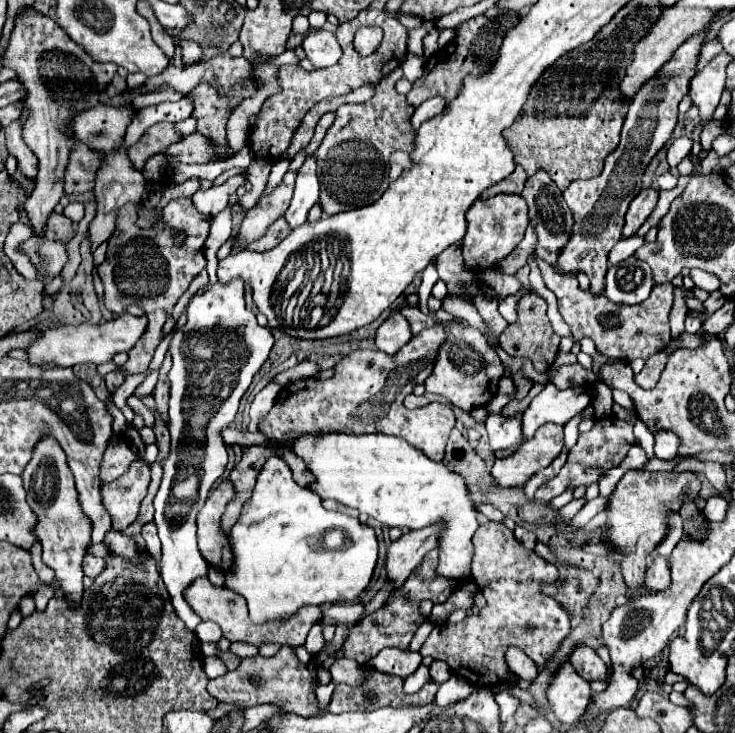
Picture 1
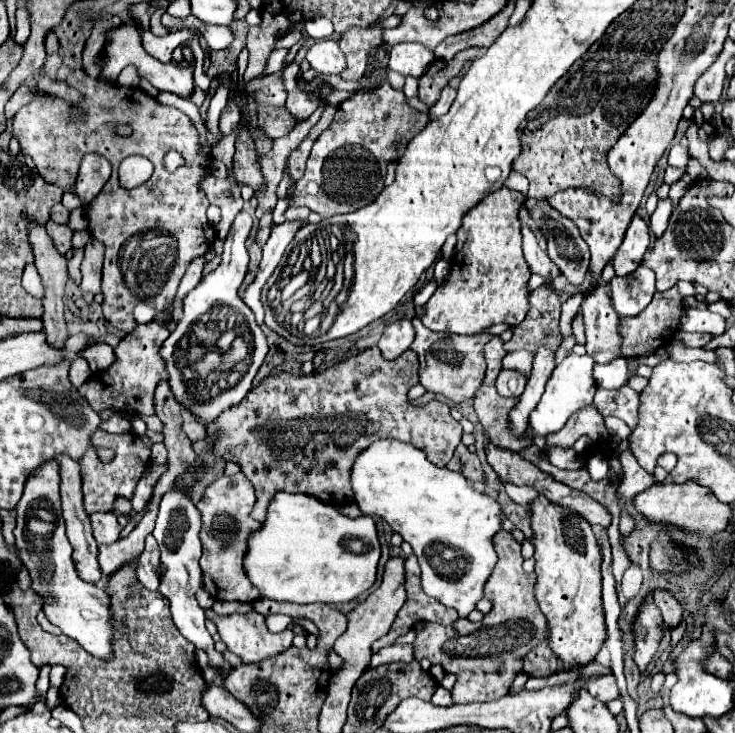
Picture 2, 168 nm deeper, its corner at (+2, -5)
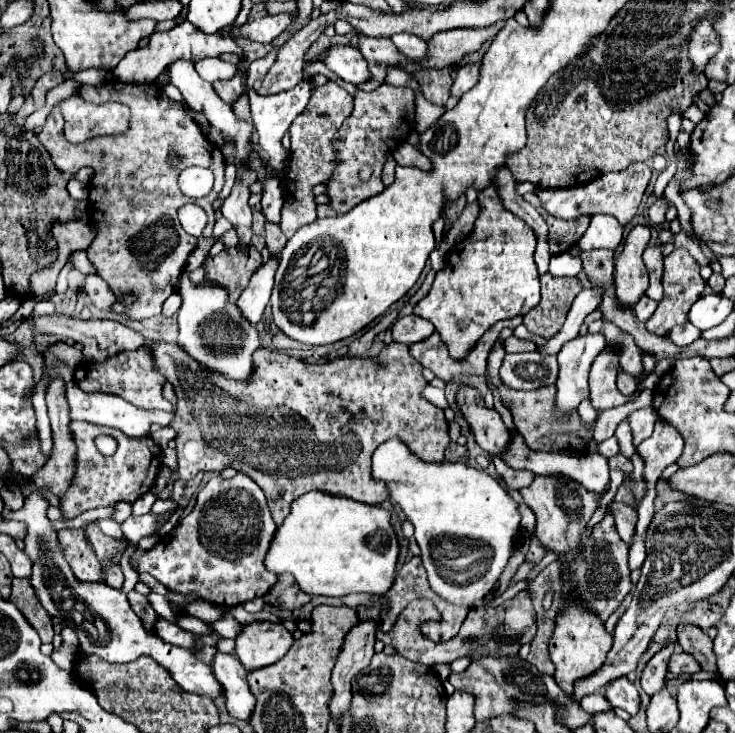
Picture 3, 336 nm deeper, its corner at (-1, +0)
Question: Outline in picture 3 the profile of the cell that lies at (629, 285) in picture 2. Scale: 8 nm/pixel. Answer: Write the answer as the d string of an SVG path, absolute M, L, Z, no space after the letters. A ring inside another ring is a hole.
M644 296L644 298L640 298L640 302L634 306L634 314L638 316L640 322L648 322L650 316L654 314L656 306L658 306L656 302L652 302L652 300L648 300L648 296Z

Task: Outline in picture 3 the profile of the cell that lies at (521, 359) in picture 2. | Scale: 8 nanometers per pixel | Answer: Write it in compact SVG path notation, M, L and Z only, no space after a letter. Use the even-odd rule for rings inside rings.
M510 336L508 340L504 340L504 350L506 350L508 354L514 354L514 352L532 352L534 348L536 348L534 342L530 342L530 340L520 340L520 338L516 338L516 336Z

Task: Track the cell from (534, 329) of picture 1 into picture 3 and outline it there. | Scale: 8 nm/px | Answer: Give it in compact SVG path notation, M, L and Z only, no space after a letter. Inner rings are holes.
M544 274L540 282L542 298L536 308L524 314L524 326L542 338L552 338L562 328L566 312L582 290L582 284L578 278L556 278L552 274Z

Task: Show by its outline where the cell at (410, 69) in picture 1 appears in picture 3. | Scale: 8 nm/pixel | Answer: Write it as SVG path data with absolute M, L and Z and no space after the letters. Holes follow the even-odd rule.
M418 94L416 96L416 126L414 126L416 132L424 132L430 126L434 126L444 112L446 112L444 106L434 106L426 102L422 94Z

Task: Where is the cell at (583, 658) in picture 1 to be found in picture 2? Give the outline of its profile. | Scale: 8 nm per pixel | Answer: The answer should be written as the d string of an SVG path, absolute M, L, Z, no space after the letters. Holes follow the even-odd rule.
M597 675L597 677L591 677L587 681L587 691L595 699L599 699L603 703L619 697L619 691L617 691L617 685L615 685L615 677L613 675Z

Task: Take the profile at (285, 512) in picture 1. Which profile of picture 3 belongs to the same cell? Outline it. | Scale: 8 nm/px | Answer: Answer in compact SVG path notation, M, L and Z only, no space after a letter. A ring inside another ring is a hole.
M308 492L292 504L288 518L276 530L266 566L274 574L292 574L300 588L314 596L340 598L354 592L380 596L396 580L398 554L400 544L388 510L344 496Z

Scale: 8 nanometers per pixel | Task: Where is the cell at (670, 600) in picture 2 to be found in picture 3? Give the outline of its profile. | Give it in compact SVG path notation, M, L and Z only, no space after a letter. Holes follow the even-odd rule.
M680 624L676 632L678 632L678 644L682 646L682 650L686 654L692 654L704 672L718 672L716 654L712 648L714 642L704 630L700 630L696 626Z

